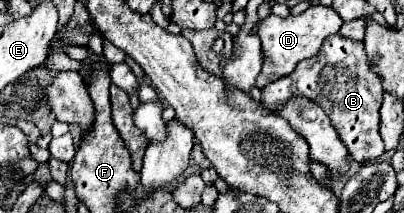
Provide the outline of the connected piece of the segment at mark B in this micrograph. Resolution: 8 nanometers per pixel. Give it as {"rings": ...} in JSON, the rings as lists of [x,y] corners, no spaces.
{"rings":[[[329,35],[319,55],[297,65],[293,75],[266,85],[262,90],[262,105],[278,113],[292,96],[301,96],[319,103],[329,115],[337,135],[357,163],[371,163],[383,155],[383,139],[379,135],[379,107],[383,101],[381,79],[369,69],[365,47],[361,41]]]}

